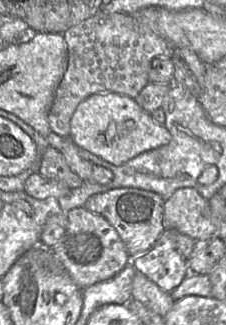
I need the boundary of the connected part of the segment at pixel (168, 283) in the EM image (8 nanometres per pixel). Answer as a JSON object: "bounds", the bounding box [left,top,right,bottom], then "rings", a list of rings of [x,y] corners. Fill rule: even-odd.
{"bounds":[131,227,190,293],"rings":[[[166,227],[149,251],[131,260],[136,272],[145,275],[167,293],[177,288],[190,274],[187,261],[176,247],[176,232]]]}

